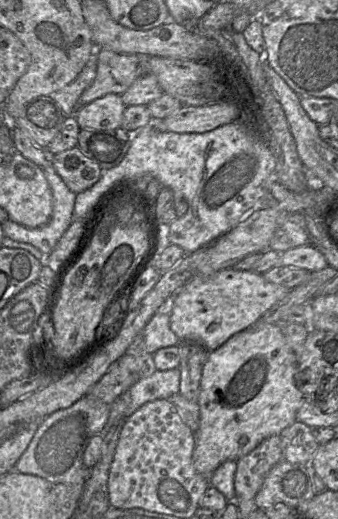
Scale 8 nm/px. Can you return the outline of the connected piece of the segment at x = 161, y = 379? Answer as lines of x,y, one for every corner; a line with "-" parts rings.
156,369
151,375
140,378
130,389
110,405
106,427
124,423
144,404
169,399
180,390
180,369

